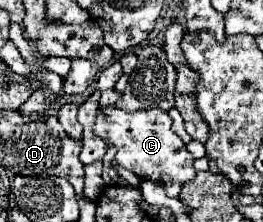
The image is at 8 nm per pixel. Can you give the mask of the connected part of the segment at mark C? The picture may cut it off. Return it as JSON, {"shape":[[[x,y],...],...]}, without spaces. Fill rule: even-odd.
{"shape":[[[114,105],[100,107],[94,123],[96,135],[106,143],[116,147],[116,161],[120,167],[130,169],[140,179],[150,179],[156,183],[188,183],[196,177],[196,169],[192,165],[192,155],[188,153],[184,141],[170,129],[172,119],[166,111],[154,107],[146,111],[122,111]]]}

